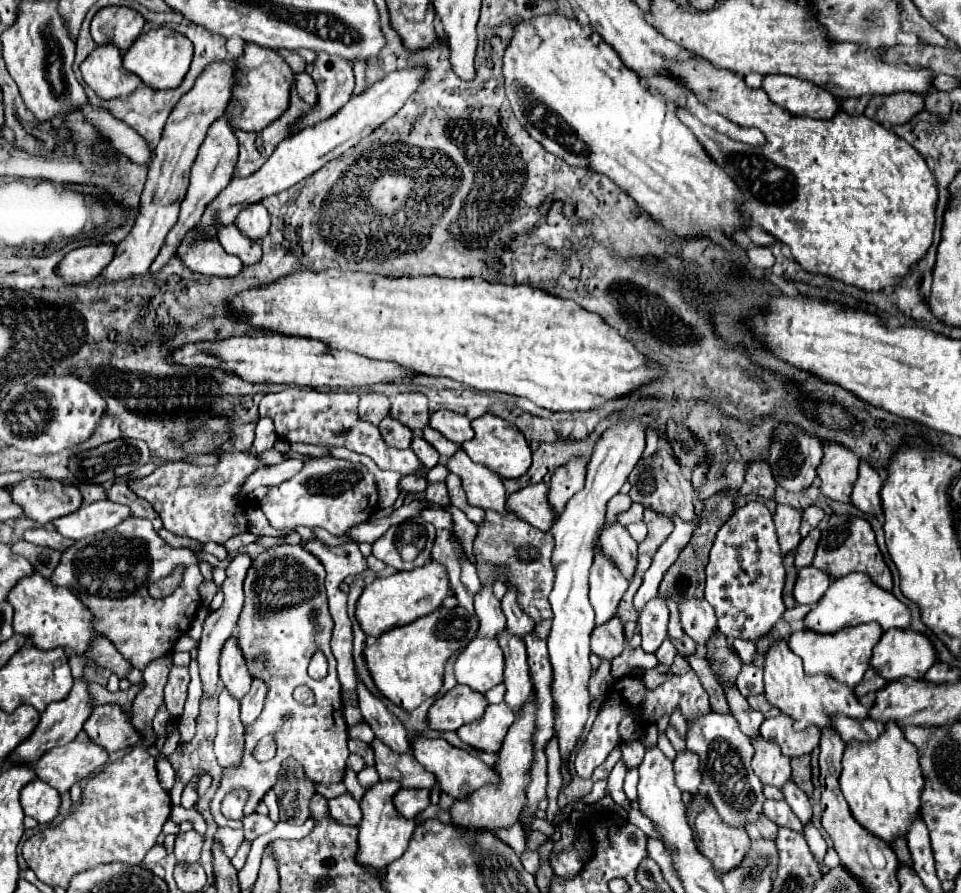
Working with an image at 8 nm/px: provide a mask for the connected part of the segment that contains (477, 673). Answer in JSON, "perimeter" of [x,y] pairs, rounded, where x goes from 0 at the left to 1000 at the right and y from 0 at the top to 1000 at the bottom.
{"perimeter":[[[492,714],[488,719],[488,723],[484,728],[480,728],[480,732],[476,735],[471,748],[473,748],[476,766],[484,766],[490,773],[503,777],[509,770],[513,770],[513,768],[523,764],[523,730],[521,730],[521,726],[519,726],[519,721],[515,717]]]}

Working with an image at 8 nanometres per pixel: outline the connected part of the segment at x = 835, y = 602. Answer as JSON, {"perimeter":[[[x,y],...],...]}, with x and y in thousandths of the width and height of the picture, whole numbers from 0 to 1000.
{"perimeter":[[[888,641],[879,647],[871,647],[869,652],[865,652],[856,670],[836,692],[836,703],[850,710],[867,710],[879,701],[915,697],[919,705],[925,705],[925,703],[944,703],[946,692],[948,692],[946,681],[938,676],[927,663],[917,661],[902,643]]]}

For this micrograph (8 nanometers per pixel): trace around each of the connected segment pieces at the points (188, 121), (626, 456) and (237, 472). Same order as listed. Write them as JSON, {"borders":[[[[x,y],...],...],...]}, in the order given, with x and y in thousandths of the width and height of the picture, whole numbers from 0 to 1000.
{"borders":[[[[245,69],[238,72],[224,72],[217,74],[203,92],[203,96],[184,114],[180,121],[165,163],[161,166],[161,177],[155,184],[155,197],[151,204],[151,213],[147,217],[145,228],[145,242],[140,246],[140,253],[136,255],[134,264],[120,275],[120,287],[113,293],[113,298],[105,305],[107,314],[132,314],[138,309],[153,307],[159,289],[163,287],[174,260],[180,255],[186,242],[186,231],[193,222],[193,213],[197,206],[197,190],[199,184],[207,170],[209,159],[213,157],[213,150],[217,141],[230,132],[234,125],[234,119],[240,110],[242,99],[242,76]]],[[[644,473],[636,482],[627,486],[621,495],[619,506],[611,520],[611,538],[609,546],[594,558],[588,573],[578,582],[573,589],[573,598],[578,602],[575,616],[575,632],[578,632],[578,654],[575,663],[571,665],[571,674],[575,681],[575,703],[569,714],[571,721],[571,739],[575,746],[575,786],[578,786],[578,811],[575,824],[582,831],[584,842],[584,871],[586,882],[594,876],[594,847],[605,831],[609,809],[613,804],[613,759],[615,759],[615,744],[613,744],[613,717],[619,703],[617,681],[613,676],[613,636],[617,632],[617,614],[621,594],[630,582],[630,567],[632,562],[644,551],[644,546],[652,540],[652,533],[661,524],[663,515],[671,504],[671,486],[665,473]]],[[[230,506],[224,522],[203,522],[190,515],[174,517],[159,531],[134,540],[134,546],[161,569],[176,596],[207,605],[209,609],[234,609],[238,602],[259,596],[257,564],[251,558],[251,544],[272,522],[276,520],[265,506]]]]}

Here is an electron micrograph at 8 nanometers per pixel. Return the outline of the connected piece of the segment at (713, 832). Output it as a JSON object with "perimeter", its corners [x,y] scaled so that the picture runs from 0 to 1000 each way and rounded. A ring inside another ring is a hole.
{"perimeter":[[[725,889],[725,894],[719,896],[719,905],[715,905],[715,918],[719,923],[725,950],[729,952],[732,959],[736,959],[742,965],[746,979],[757,979],[757,976],[765,974],[767,970],[771,970],[771,965],[775,963],[775,959],[777,959],[779,950],[781,950],[781,941],[779,941],[777,932],[754,925],[750,920],[748,912],[742,907],[742,903],[738,903],[738,898],[736,898],[736,894],[732,889]]]}

